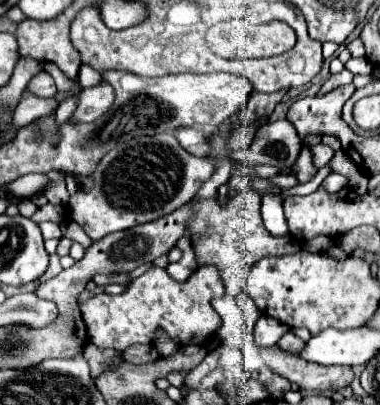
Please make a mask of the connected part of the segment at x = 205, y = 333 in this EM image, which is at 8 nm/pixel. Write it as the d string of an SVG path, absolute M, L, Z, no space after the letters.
M213 265L197 267L187 281L175 281L167 269L153 267L141 277L133 279L119 295L93 295L81 305L81 313L87 325L89 341L97 347L111 347L119 353L127 351L131 345L155 343L157 331L163 331L181 347L203 345L217 335L221 327L221 317L211 307L211 299L221 295L225 295L225 285L219 269Z

